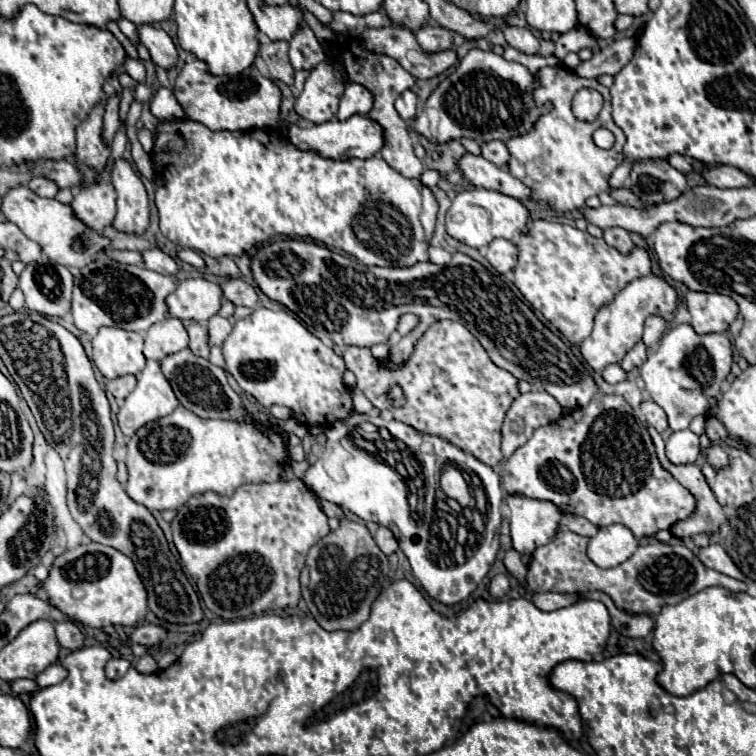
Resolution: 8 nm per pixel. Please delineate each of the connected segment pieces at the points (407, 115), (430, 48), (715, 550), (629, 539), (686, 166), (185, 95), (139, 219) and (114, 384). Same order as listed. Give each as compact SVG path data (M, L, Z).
M404 91L398 99L396 99L396 111L398 115L408 121L408 119L414 119L416 113L418 113L418 97L412 93L412 91Z
M426 25L424 29L420 29L420 31L416 33L416 37L418 37L418 41L420 41L420 47L422 47L426 53L452 49L452 45L454 45L452 31L448 31L448 29L444 29L444 27Z
M710 543L708 547L700 547L698 549L698 559L714 571L720 571L724 575L730 575L734 579L740 579L740 581L748 583L748 579L740 573L740 569L734 565L734 561L730 559L730 555L726 553L726 549L720 543Z
M624 525L600 527L598 535L588 543L588 557L598 567L616 567L624 563L638 549L638 539Z
M672 155L672 157L668 157L668 163L672 167L676 167L678 171L682 171L684 175L690 175L692 173L692 165L690 165L690 161L684 155Z
M190 61L182 67L176 77L174 95L186 117L206 125L212 131L248 131L248 129L264 129L278 125L280 111L280 89L266 77L260 75L256 67L246 69L236 77L214 77L206 73L204 61Z
M120 157L110 165L110 181L118 205L112 227L128 235L144 235L150 227L150 201L138 169Z
M124 375L124 377L118 377L114 381L108 381L106 387L116 397L116 401L124 401L132 393L132 389L136 387L136 377L134 375Z

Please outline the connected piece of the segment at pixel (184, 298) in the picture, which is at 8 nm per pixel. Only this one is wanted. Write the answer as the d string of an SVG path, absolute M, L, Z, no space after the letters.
M186 279L166 297L168 317L180 321L206 321L218 313L222 303L220 285L206 279Z

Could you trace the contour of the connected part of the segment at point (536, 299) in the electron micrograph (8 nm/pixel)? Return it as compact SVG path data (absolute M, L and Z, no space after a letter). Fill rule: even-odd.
M542 219L530 221L528 227L530 233L516 239L520 255L514 269L514 285L570 343L580 343L590 335L596 311L612 301L620 289L652 273L644 249L636 247L630 255L622 255L588 231Z

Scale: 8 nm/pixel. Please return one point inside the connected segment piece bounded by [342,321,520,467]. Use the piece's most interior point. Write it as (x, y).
(453, 390)

